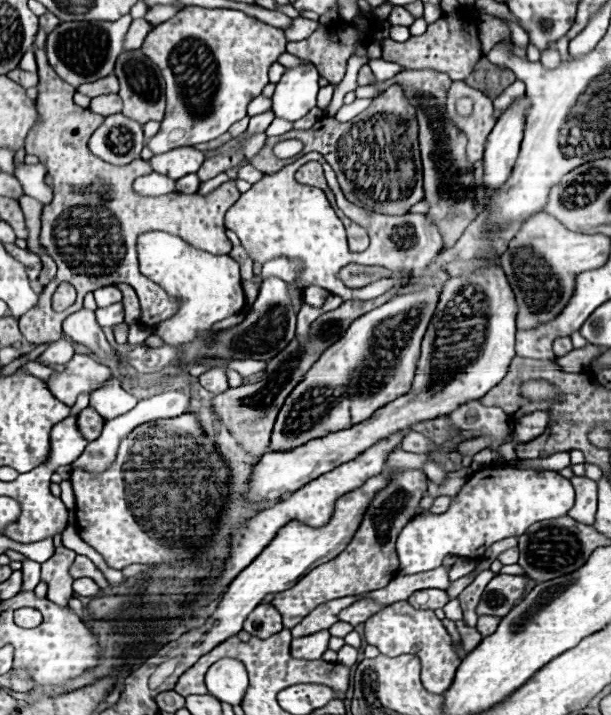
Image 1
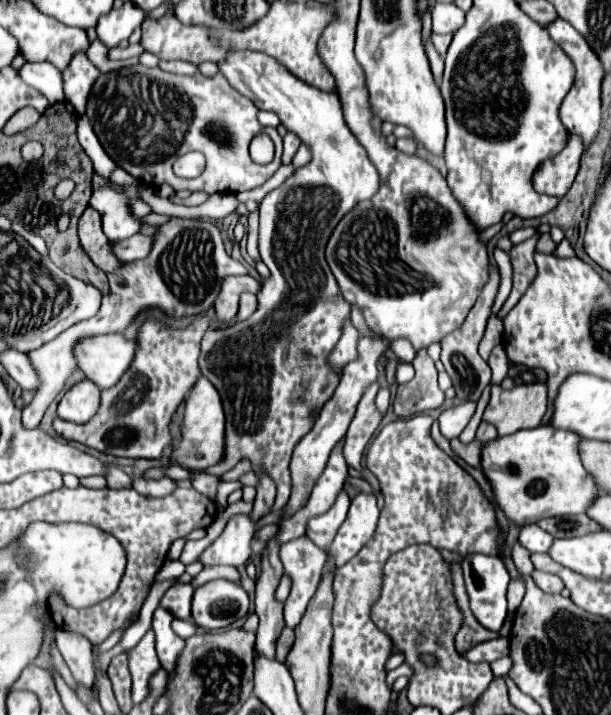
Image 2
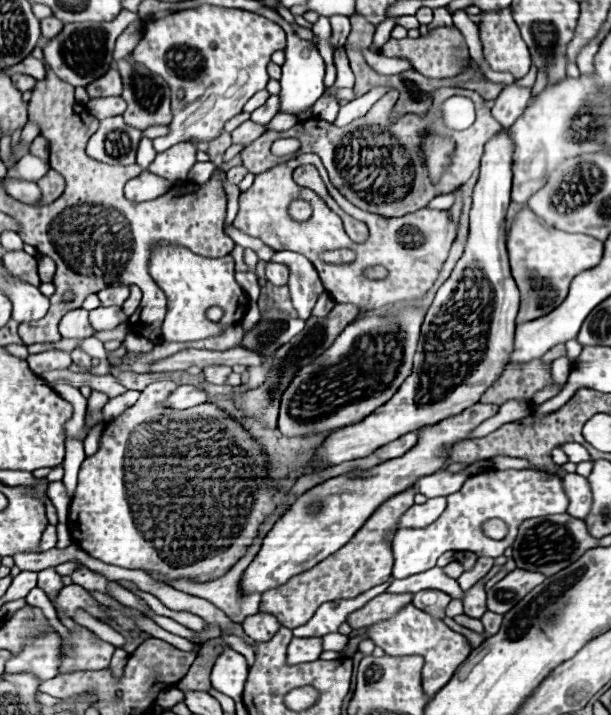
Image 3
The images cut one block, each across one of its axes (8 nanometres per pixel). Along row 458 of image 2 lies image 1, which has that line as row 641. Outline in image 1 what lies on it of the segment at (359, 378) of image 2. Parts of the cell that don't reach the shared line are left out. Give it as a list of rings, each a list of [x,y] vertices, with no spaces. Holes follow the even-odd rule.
[[[316,632],[314,636],[292,638],[292,656],[302,660],[318,660],[328,650],[328,632]]]

